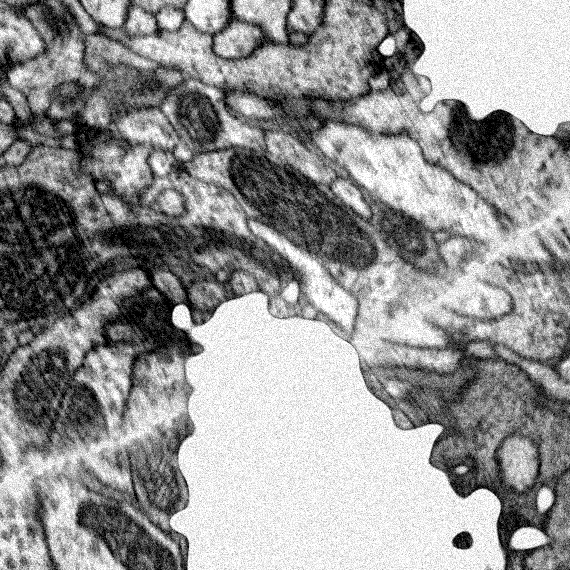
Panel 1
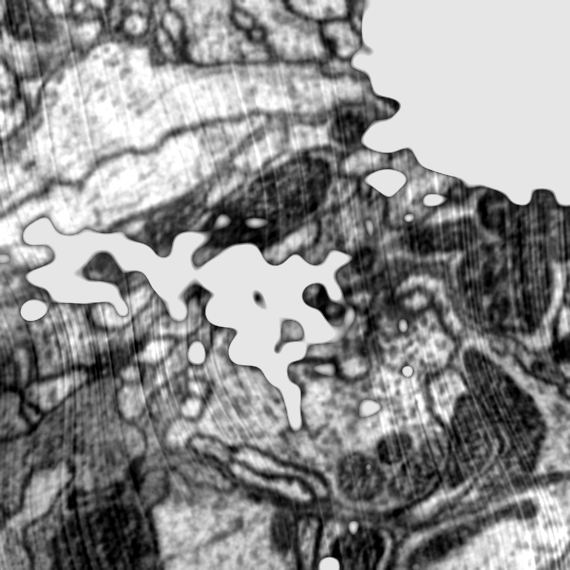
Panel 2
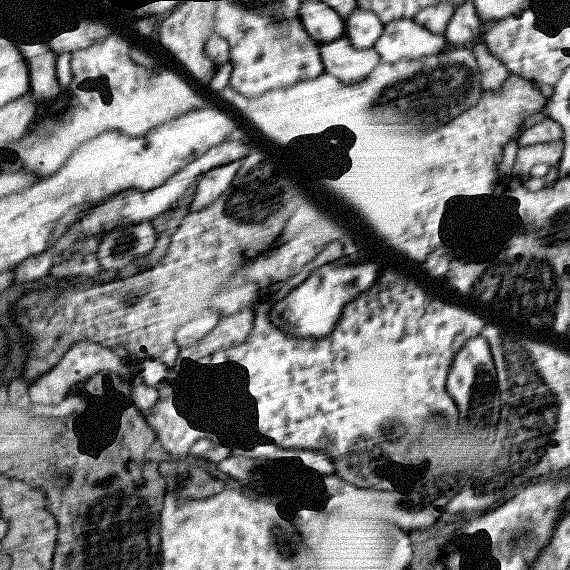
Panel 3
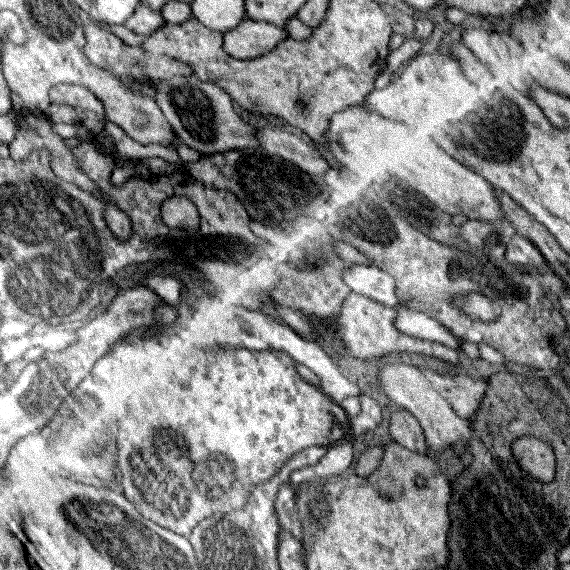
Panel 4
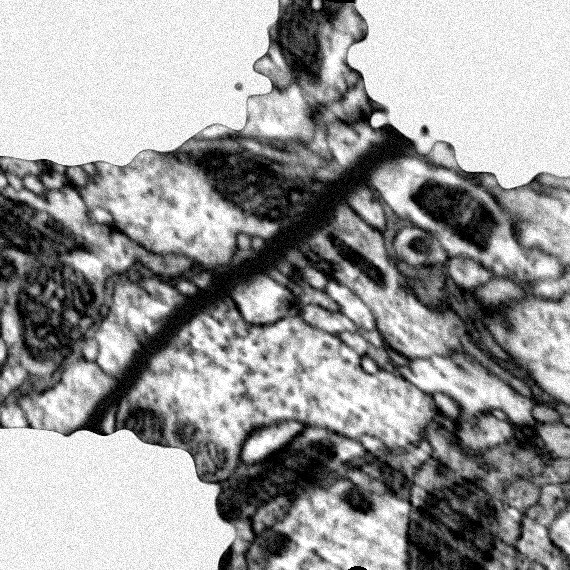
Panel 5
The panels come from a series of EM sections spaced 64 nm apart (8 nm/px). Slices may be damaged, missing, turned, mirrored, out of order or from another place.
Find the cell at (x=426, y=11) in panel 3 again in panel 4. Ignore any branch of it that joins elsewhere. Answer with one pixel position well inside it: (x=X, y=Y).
(x=144, y=23)

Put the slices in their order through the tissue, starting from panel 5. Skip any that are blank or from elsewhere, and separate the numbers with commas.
5, 3, 2, 1, 4

